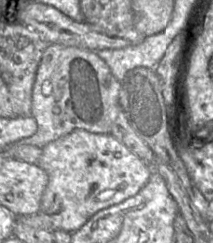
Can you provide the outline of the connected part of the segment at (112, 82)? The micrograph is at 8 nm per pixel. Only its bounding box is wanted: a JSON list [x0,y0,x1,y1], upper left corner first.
[17,44,121,148]

